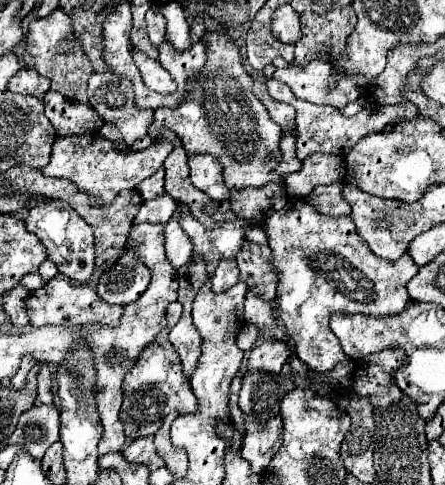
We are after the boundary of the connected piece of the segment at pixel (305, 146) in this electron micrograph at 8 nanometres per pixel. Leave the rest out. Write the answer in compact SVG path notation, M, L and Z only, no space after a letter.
M268 80L268 92L274 100L278 102L288 102L296 108L296 156L300 160L304 160L306 156L314 154L314 152L328 152L328 154L336 154L336 156L346 156L352 146L364 138L368 132L378 132L384 130L386 126L400 122L400 120L414 120L418 118L418 108L412 102L406 104L394 104L394 106L380 106L380 104L372 104L372 108L364 108L360 110L356 116L346 118L338 108L332 106L316 106L304 100L298 100L292 90L278 82L278 80Z

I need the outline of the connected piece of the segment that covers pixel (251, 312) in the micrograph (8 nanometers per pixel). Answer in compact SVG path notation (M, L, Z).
M248 292L246 296L246 310L244 310L244 320L258 326L260 330L272 330L276 328L276 318L272 314L272 308L266 300L260 300L256 294Z

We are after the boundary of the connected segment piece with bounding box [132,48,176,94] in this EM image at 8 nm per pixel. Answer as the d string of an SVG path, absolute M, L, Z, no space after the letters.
M132 48L132 56L134 56L134 62L142 74L146 88L162 92L162 94L172 94L176 90L172 76L162 68L162 64L158 60L146 56L144 52L140 52L136 48Z

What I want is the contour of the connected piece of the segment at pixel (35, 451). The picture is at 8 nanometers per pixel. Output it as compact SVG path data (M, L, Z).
M34 404L30 410L22 412L8 444L24 446L34 458L42 458L44 452L58 440L58 430L60 414L56 406Z

